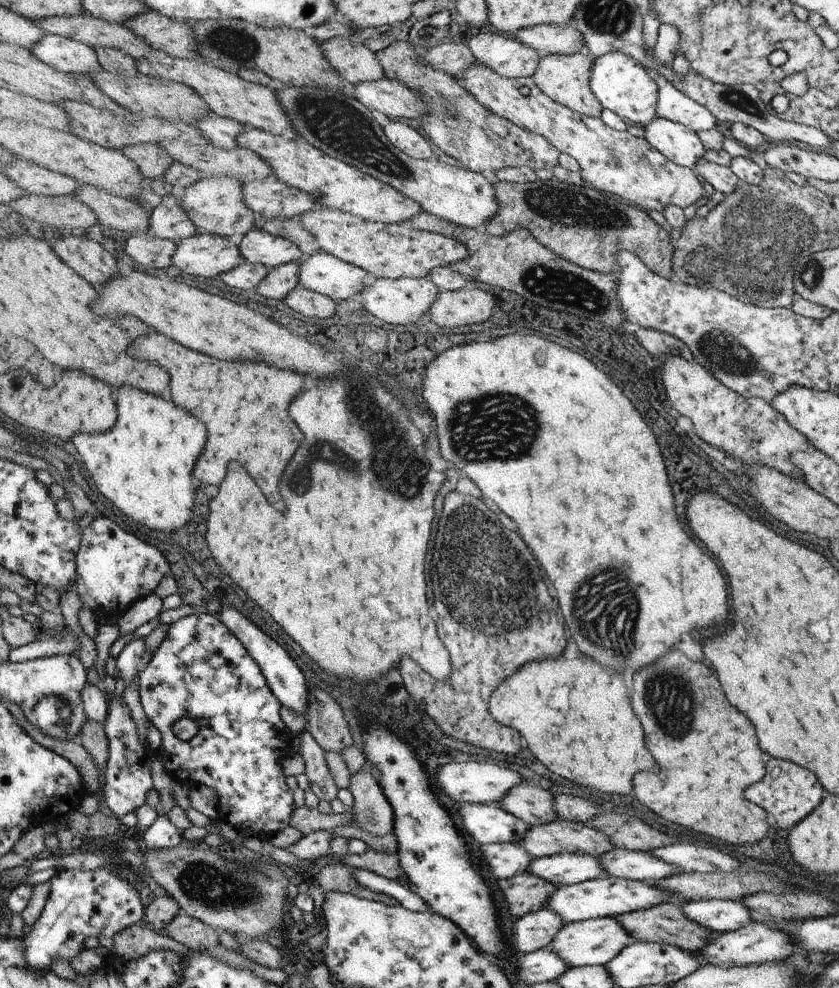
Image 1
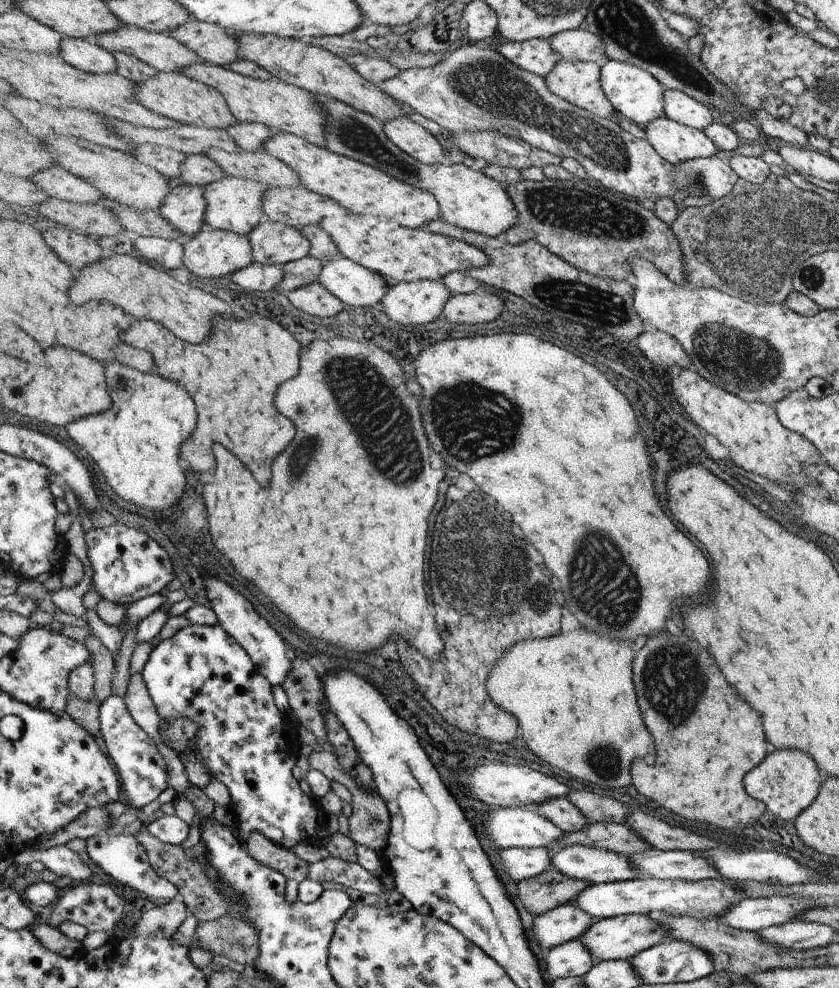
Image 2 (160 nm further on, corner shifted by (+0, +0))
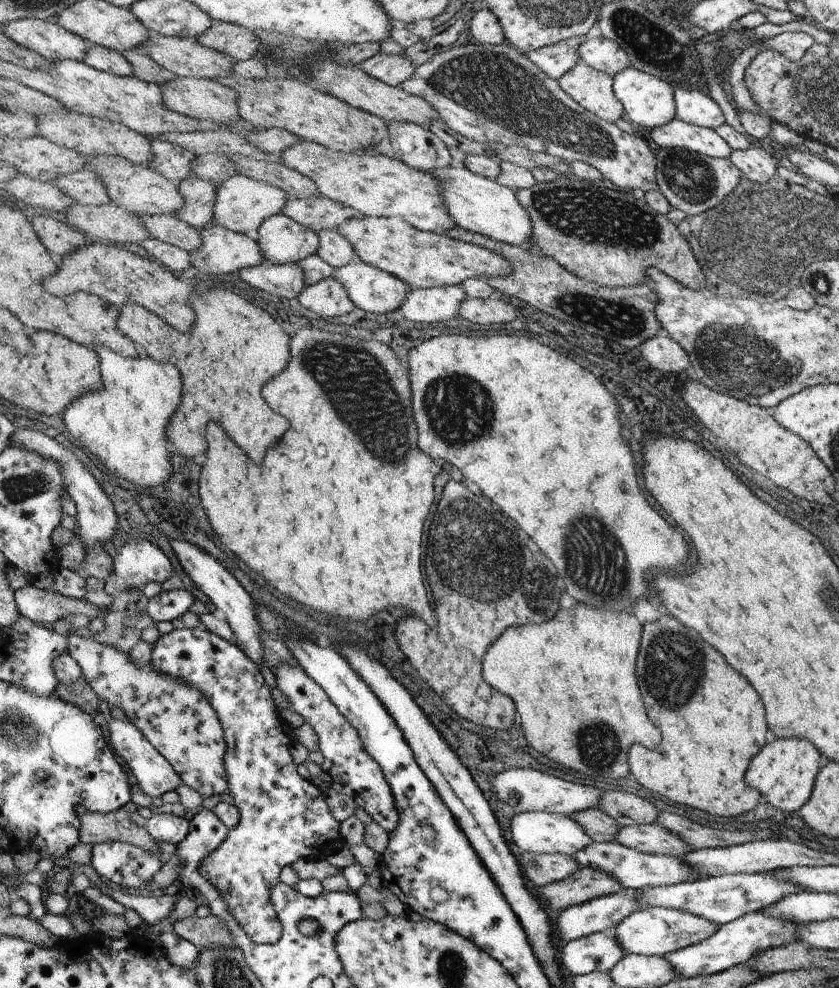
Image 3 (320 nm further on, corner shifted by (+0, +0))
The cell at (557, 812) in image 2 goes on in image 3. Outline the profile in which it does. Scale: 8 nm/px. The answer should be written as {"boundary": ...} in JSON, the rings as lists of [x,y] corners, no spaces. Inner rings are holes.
{"boundary":[[[600,808],[572,813],[569,817],[576,819],[596,843],[616,842],[615,838],[622,828],[619,822]]]}

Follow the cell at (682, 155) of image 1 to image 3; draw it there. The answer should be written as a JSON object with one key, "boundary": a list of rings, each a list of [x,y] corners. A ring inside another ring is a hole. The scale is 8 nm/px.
{"boundary":[[[679,118],[652,129],[651,137],[661,148],[695,150],[698,154],[707,154],[709,157],[728,159],[733,152],[728,142],[715,129],[693,125]]]}

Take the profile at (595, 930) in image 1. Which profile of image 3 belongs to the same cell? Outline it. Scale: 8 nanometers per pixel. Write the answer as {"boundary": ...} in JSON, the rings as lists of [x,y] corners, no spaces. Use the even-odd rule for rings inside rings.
{"boundary":[[[646,907],[631,914],[624,921],[619,922],[611,933],[621,942],[625,954],[636,953],[646,956],[666,956],[697,942],[706,941],[719,930],[716,923],[706,917],[692,914],[690,911],[666,907]]]}

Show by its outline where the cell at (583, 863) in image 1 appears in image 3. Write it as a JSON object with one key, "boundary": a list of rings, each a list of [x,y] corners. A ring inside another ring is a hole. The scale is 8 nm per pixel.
{"boundary":[[[593,842],[593,844],[590,847],[587,847],[586,849],[579,851],[575,855],[573,855],[573,857],[575,858],[575,861],[577,862],[577,864],[580,865],[581,867],[590,867],[593,869],[603,870],[604,872],[606,872],[606,874],[613,876],[616,880],[618,880],[618,882],[620,882],[620,884],[623,884],[624,889],[634,889],[634,890],[642,889],[643,890],[643,889],[649,889],[654,887],[665,887],[665,886],[675,885],[678,883],[687,883],[688,881],[696,881],[698,879],[702,879],[702,878],[699,878],[698,875],[695,875],[693,873],[693,870],[683,861],[682,857],[672,856],[672,855],[651,855],[648,853],[638,852],[637,850],[625,847],[624,845],[621,845],[618,842],[614,842],[614,843]]]}

